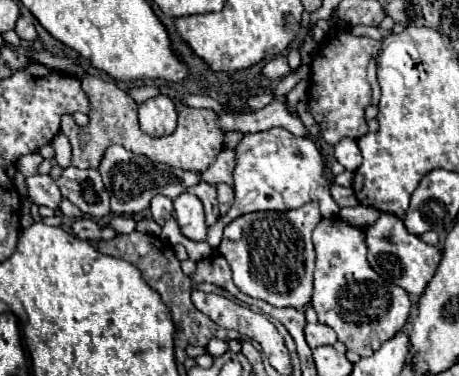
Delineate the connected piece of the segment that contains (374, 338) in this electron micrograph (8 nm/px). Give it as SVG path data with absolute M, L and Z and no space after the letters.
M340 217L322 219L314 229L316 269L314 269L314 295L312 307L318 313L318 321L334 329L338 341L360 357L372 355L382 341L394 337L408 321L410 297L396 285L376 285L376 271L362 257L368 253L364 231L348 225Z

